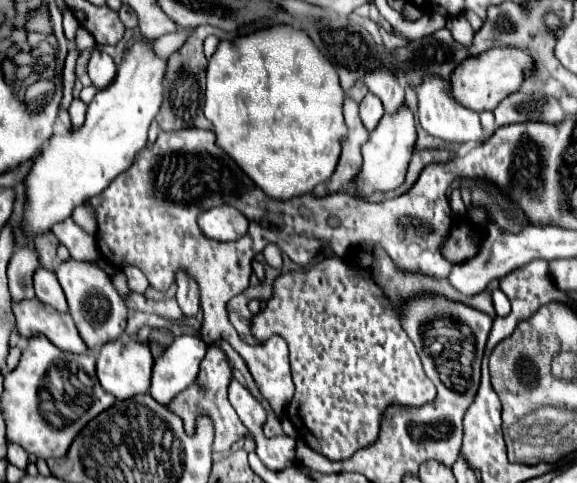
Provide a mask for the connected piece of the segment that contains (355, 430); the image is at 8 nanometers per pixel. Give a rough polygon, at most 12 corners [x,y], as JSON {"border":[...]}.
{"border":[[330,256],[250,326],[306,444],[346,460],[437,394],[384,290]]}

